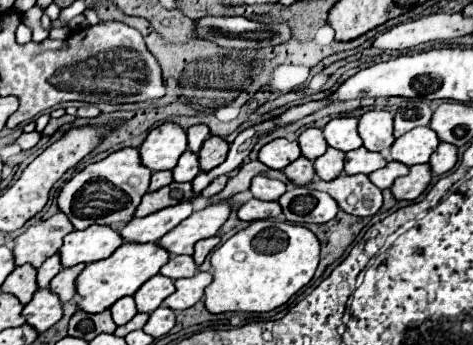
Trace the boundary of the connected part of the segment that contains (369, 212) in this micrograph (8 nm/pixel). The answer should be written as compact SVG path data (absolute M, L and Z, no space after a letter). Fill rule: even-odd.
M340 174L334 182L314 180L310 188L330 194L338 206L358 218L374 216L382 208L382 192L368 180L368 176Z

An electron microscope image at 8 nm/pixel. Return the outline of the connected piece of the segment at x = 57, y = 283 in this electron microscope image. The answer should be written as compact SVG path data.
M72 266L70 270L62 270L52 282L50 282L50 290L60 298L62 304L66 304L68 300L74 298L74 280L76 276L84 270L84 266Z

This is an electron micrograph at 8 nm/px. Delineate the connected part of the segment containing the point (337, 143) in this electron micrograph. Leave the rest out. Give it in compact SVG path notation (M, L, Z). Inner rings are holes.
M336 116L324 126L322 134L324 134L330 148L336 148L340 152L350 152L350 150L356 150L362 146L356 126L358 126L358 118Z

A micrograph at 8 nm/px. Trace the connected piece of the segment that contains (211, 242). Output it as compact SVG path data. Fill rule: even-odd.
M212 236L212 238L208 238L208 240L198 242L196 252L194 252L194 262L200 266L200 264L204 262L204 258L208 256L208 252L212 252L218 244L220 244L220 238L218 238L218 236Z

